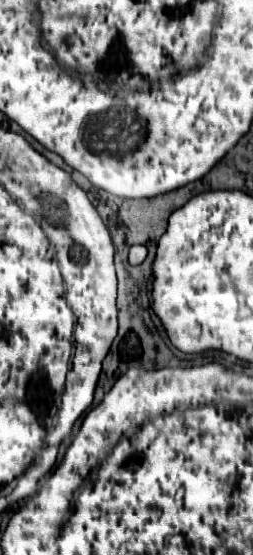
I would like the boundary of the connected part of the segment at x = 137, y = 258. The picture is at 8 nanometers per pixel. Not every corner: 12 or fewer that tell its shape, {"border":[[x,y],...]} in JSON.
{"border":[[145,246],[129,248],[129,264],[141,264],[147,256]]}

